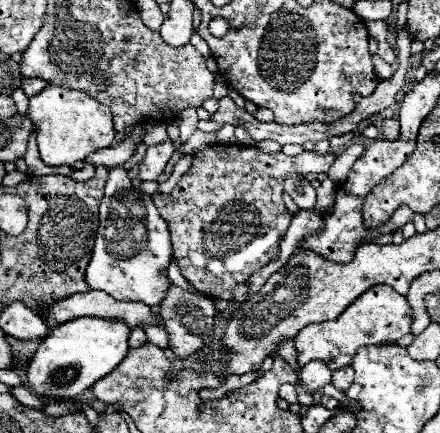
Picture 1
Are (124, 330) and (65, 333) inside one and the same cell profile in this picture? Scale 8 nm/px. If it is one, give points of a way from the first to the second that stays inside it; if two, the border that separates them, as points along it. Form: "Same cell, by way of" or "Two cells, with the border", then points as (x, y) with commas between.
Same cell, by way of (94, 334)

